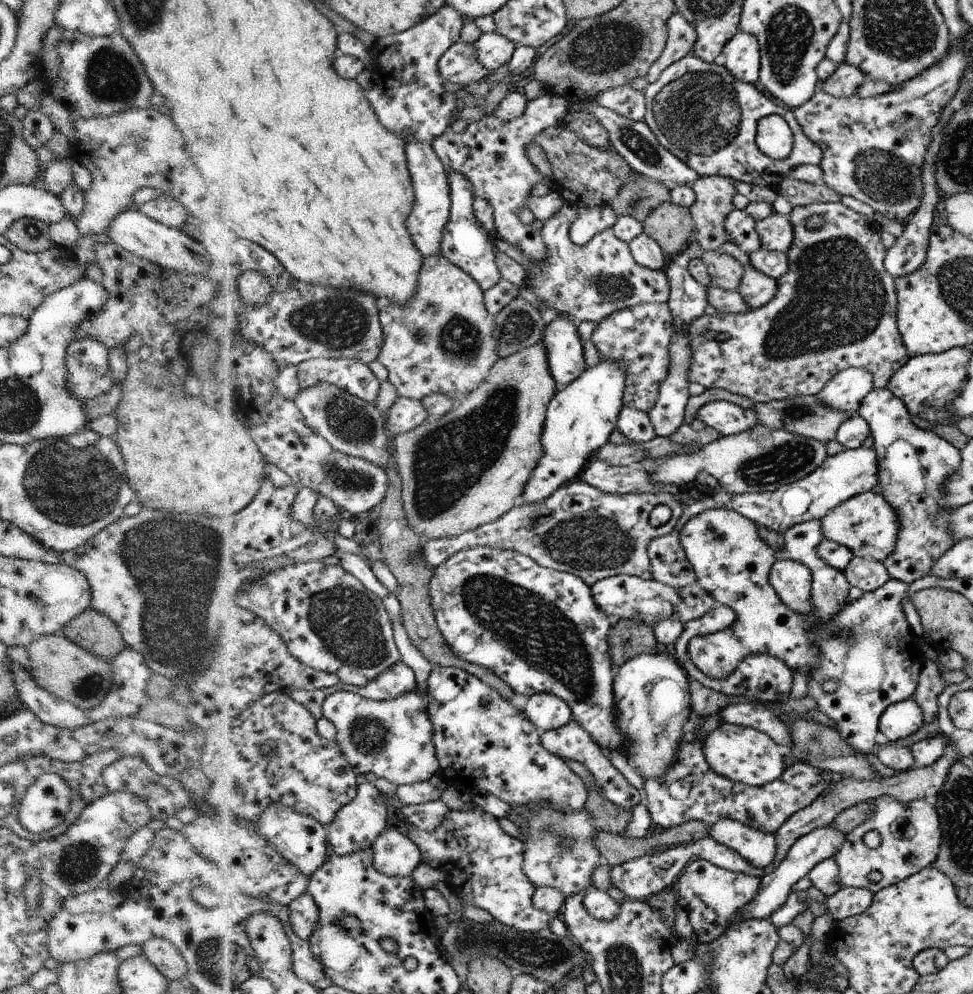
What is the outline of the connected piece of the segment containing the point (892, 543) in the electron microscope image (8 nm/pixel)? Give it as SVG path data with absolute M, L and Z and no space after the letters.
M876 489L853 496L840 507L833 508L821 520L820 532L825 539L847 546L855 556L883 561L896 550L901 519L893 507Z

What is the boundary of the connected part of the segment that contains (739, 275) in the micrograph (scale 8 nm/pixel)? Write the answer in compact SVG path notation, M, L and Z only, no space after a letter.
M702 250L698 256L708 269L712 285L727 291L736 291L741 286L745 268L730 252Z

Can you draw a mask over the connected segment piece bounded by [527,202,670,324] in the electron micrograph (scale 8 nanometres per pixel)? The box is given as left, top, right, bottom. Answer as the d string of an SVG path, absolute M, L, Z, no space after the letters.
M568 203L563 204L562 208L543 223L542 240L546 244L546 256L540 262L536 262L536 270L528 270L527 285L533 287L534 292L538 294L540 302L554 308L556 312L568 314L573 317L577 324L581 322L592 322L600 324L614 312L627 308L636 307L644 303L664 304L668 302L670 294L669 277L663 269L653 270L644 268L644 266L634 260L630 244L622 241L613 228L607 228L598 234L595 234L585 245L577 245L569 239L569 226L576 220L577 207Z

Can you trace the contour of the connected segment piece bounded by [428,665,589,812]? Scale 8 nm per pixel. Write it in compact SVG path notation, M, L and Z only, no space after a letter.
M437 665L428 679L428 699L435 724L434 742L442 763L441 772L453 795L467 798L485 794L512 806L548 803L560 812L578 812L584 808L589 795L585 781L569 767L567 761L541 744L541 734L536 725L522 716L522 711L514 708L497 689L490 688L466 669Z

